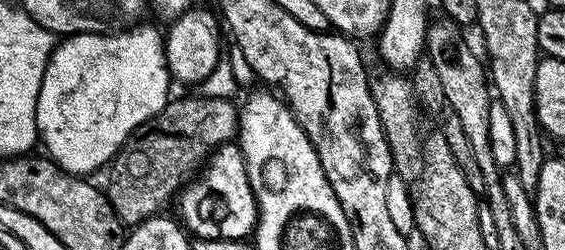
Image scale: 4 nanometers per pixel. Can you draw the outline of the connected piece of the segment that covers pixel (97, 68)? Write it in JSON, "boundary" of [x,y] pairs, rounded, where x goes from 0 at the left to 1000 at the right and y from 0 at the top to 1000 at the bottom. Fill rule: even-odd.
{"boundary":[[[248,92],[234,112],[219,116],[214,132],[127,132],[113,144],[99,176],[90,212],[90,244],[80,268],[80,300],[73,332],[73,364],[65,380],[65,444],[62,448],[62,500],[69,516],[69,564],[78,580],[81,624],[88,628],[99,660],[106,660],[119,692],[135,700],[161,700],[175,672],[195,664],[212,592],[223,572],[227,548],[244,500],[255,500],[271,460],[283,452],[304,384],[303,340],[306,312],[303,284],[296,268],[296,188],[292,148],[287,128],[280,132],[271,104],[262,92]]]}

